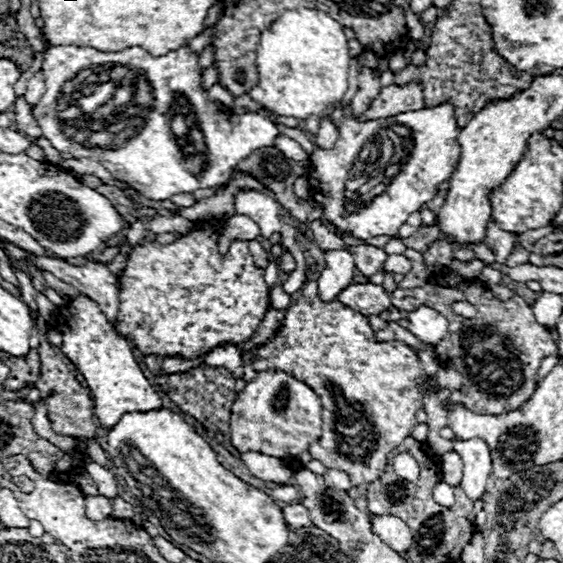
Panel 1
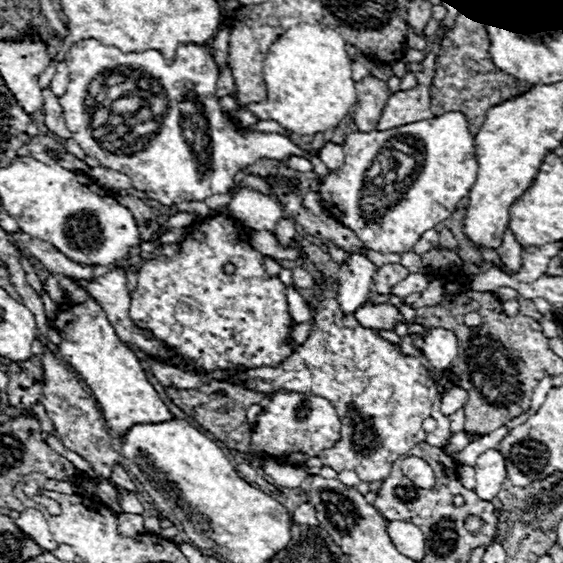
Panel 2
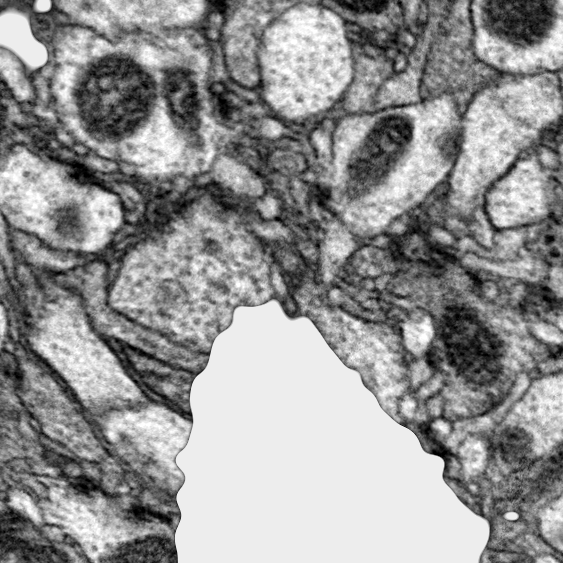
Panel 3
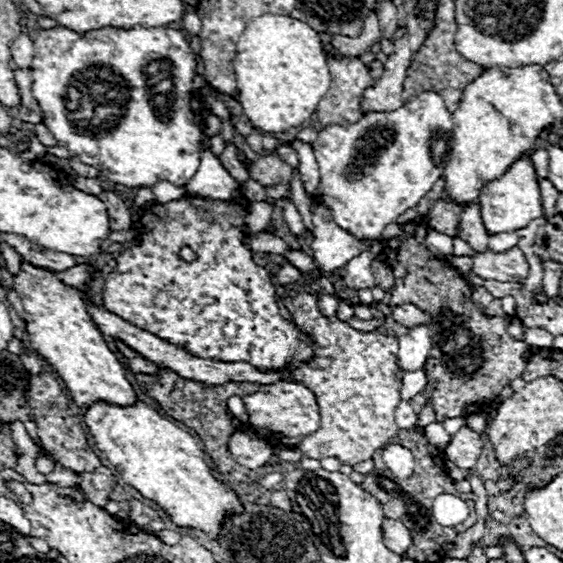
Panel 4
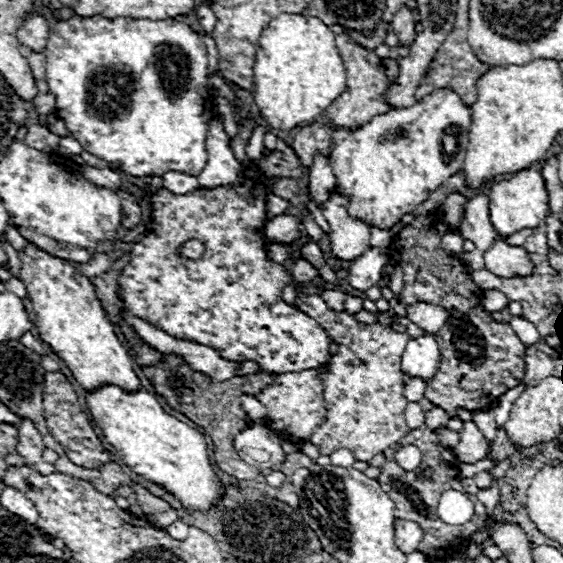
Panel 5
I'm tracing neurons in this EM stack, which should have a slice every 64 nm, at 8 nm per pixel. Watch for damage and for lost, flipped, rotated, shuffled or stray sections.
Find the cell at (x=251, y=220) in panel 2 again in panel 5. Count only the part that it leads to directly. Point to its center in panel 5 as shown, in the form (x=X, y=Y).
(x=223, y=170)

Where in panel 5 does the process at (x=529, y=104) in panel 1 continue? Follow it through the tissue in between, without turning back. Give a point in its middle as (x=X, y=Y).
(x=519, y=110)

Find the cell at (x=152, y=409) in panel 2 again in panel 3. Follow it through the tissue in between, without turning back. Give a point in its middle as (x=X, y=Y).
(x=59, y=333)

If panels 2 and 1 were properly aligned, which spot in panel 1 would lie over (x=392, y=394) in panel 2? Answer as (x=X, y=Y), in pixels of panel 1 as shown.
(x=377, y=376)

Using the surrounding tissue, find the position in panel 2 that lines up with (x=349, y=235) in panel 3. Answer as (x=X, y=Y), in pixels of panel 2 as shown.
(x=372, y=252)

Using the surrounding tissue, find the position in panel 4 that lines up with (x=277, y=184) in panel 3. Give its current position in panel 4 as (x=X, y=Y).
(x=263, y=196)

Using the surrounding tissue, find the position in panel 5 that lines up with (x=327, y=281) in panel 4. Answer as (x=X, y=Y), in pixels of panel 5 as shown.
(x=338, y=278)

